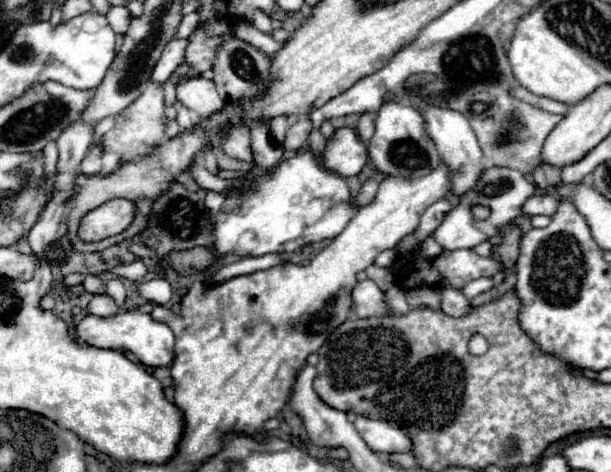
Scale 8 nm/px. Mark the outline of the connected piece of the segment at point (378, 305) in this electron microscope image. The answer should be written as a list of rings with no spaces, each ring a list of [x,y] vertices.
[[[366,278],[364,282],[358,282],[354,292],[352,292],[352,300],[354,300],[354,308],[356,314],[360,318],[370,318],[370,316],[382,316],[386,310],[386,304],[382,300],[384,292],[378,288],[378,284],[370,278]]]

